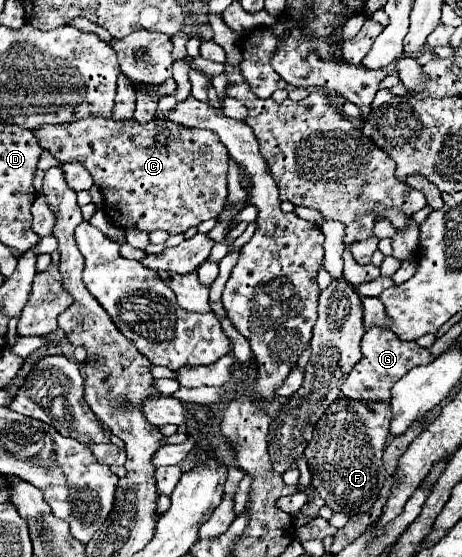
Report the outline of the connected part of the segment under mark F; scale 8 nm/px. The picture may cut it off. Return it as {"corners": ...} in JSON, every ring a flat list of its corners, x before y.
{"corners":[[337,398,319,418,313,438,305,448,305,460,311,470,311,484,333,512,359,514,369,512,379,490,385,484,383,452,389,438,391,408,387,402,365,402]]}

